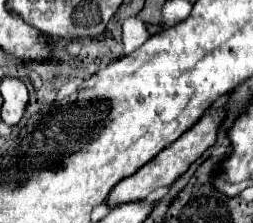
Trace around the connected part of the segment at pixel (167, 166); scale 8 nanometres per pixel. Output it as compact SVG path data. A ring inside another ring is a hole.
M221 105L221 107L211 107L209 111L205 111L205 115L199 119L199 123L189 129L183 137L179 137L175 143L171 143L169 147L165 147L159 155L155 155L155 159L151 159L145 167L141 167L135 175L123 179L117 183L117 187L109 193L109 203L111 205L119 205L119 203L129 203L129 201L139 201L139 199L147 199L147 195L151 191L155 191L157 187L165 187L165 185L171 185L177 177L181 177L191 163L195 163L211 145L215 145L217 141L217 133L219 133L219 127L221 123L225 121L227 117L227 109Z

